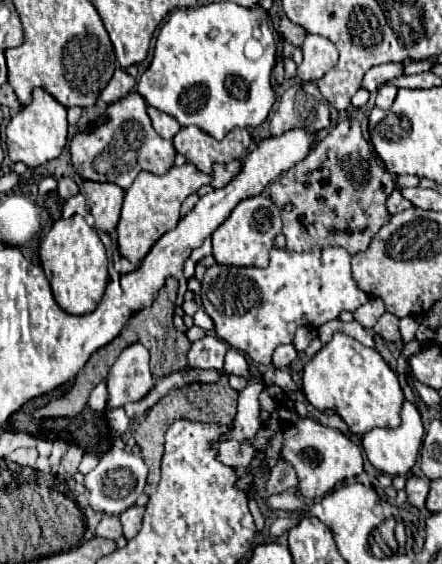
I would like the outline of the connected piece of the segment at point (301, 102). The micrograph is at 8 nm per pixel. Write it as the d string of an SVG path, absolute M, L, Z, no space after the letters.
M315 82L287 88L271 118L271 136L281 136L293 128L319 132L329 126L329 104Z

